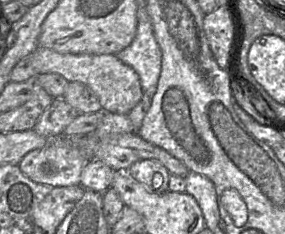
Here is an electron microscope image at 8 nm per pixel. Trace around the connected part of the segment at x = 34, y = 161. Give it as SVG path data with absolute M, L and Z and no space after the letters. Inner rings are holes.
M46 144L26 154L18 166L32 181L53 187L80 185L80 176L89 162L78 149Z

